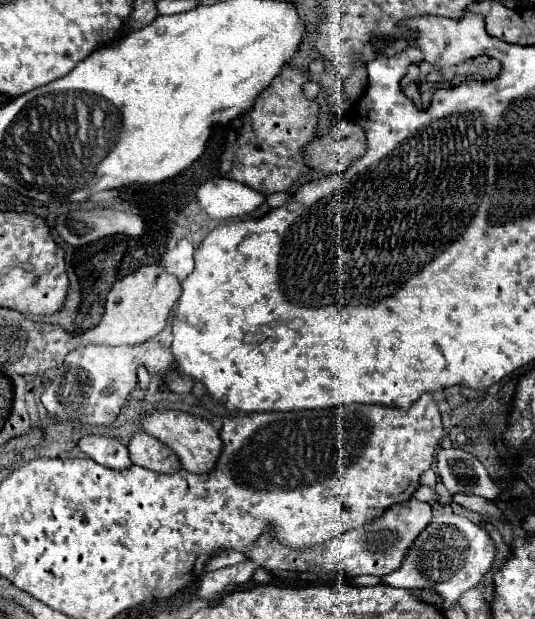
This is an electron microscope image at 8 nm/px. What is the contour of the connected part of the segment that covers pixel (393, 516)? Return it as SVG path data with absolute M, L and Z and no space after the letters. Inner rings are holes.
M410 498L408 502L392 504L392 508L388 508L388 512L362 524L360 528L354 528L352 532L344 532L338 538L324 542L316 548L308 548L308 550L288 548L286 544L280 544L280 540L276 540L272 536L272 532L264 532L256 540L256 544L246 552L246 556L248 556L246 562L204 574L202 582L198 584L198 596L210 598L212 594L222 592L228 584L250 582L258 568L268 570L276 578L286 578L286 576L298 578L298 572L316 574L320 580L346 576L346 574L350 574L350 576L364 576L364 574L386 576L402 566L404 556L408 554L408 548L418 538L418 534L430 524L430 520L432 520L430 504L420 502L416 498Z

